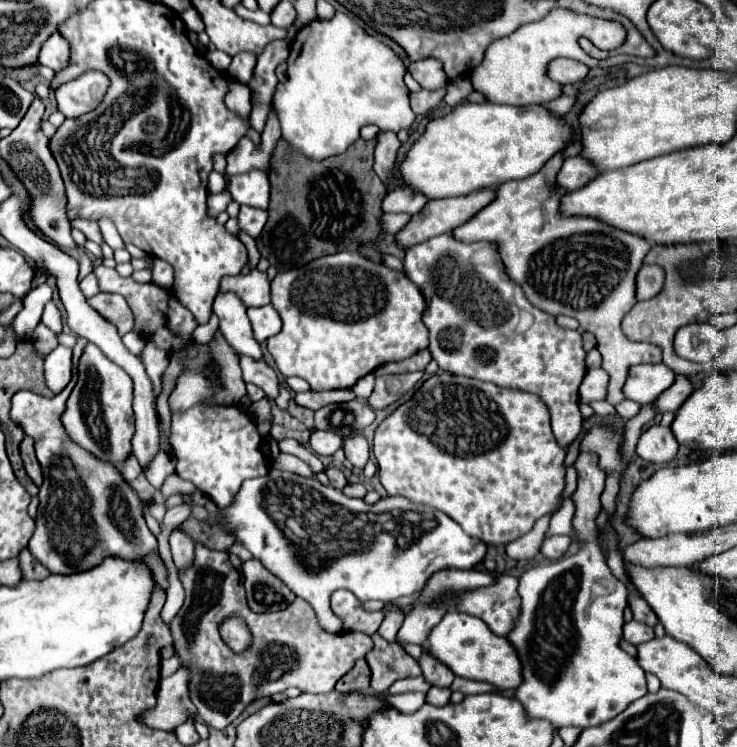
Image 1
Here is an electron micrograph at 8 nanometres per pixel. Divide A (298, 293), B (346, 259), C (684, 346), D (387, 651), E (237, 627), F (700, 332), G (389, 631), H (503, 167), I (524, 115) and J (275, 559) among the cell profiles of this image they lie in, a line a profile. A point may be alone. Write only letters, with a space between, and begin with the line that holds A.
A B
C F
D
E
G
H I
J

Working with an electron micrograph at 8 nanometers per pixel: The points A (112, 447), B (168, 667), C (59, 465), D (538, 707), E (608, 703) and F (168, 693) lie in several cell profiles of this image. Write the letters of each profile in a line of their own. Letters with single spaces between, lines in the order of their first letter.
A
B
C
D E
F

